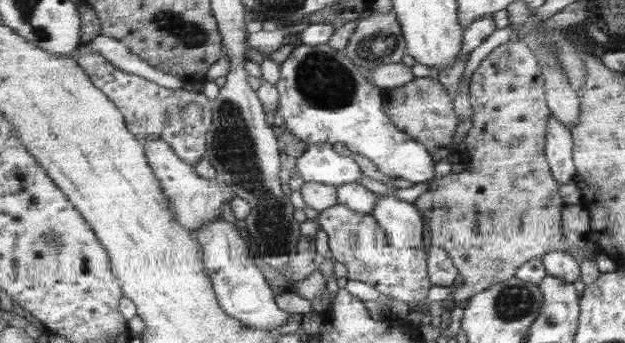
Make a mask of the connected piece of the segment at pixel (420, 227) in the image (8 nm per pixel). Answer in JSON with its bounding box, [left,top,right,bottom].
[371,195,425,248]

